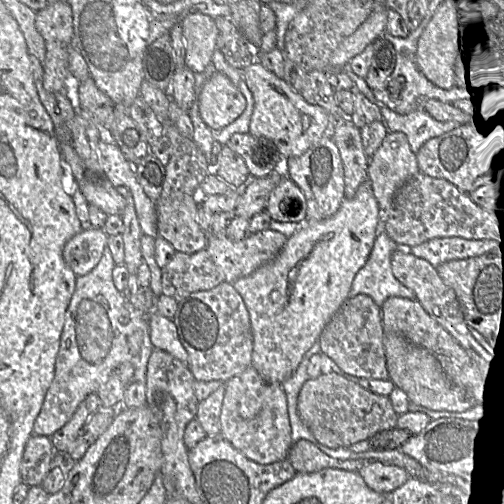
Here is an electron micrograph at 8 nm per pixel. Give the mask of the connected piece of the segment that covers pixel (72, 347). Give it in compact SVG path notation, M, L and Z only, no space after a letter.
M106 246L98 264L89 273L76 277L60 336L54 377L35 419L33 435L50 438L70 420L86 396L97 393L111 373L124 362L134 366L134 382L146 381L147 364L154 349L149 335L149 308L146 312L128 311L122 293L113 283L115 265Z

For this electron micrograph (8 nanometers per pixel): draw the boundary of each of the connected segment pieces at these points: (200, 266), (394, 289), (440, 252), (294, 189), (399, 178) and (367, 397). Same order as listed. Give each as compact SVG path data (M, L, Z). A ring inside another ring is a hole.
M206 249L193 254L176 251L167 265L161 268L162 294L178 302L193 292L210 290L222 282L224 274L215 265Z
M381 225L367 262L354 277L349 297L366 294L379 307L390 297L416 299L415 293L393 275L391 257L398 248Z
M458 236L438 237L420 245L410 247L410 252L418 258L428 261L438 268L451 260L467 259L480 256L502 241L498 239L467 239Z
M287 175L271 192L265 212L278 222L301 223L305 221L306 199L300 188Z
M389 132L370 157L367 170L367 179L382 218L390 210L399 188L418 172L417 157L410 148L407 136L402 132Z
M335 372L322 373L303 384L297 399L297 411L301 421L311 431L316 427L330 429L341 437L345 448L369 440L381 431L395 428L399 417L388 396L370 392Z

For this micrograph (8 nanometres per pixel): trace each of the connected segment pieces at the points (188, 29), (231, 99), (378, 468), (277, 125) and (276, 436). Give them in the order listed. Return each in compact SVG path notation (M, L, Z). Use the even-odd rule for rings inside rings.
M194 12L181 21L183 41L186 49L184 65L195 74L205 70L216 50L219 30L215 19Z
M215 71L198 95L198 107L206 126L217 132L243 113L246 100L239 88L225 74Z
M371 461L358 472L369 488L381 493L392 493L411 478L405 469L380 461Z
M253 62L244 68L242 76L254 100L249 134L273 141L286 159L303 154L331 131L331 118L325 109L309 104L300 92L295 91L283 78L278 78L259 62Z
M252 366L225 382L220 422L223 438L258 464L286 459L293 444L287 396L282 384L267 381Z

